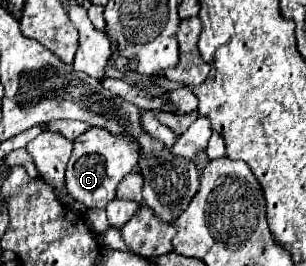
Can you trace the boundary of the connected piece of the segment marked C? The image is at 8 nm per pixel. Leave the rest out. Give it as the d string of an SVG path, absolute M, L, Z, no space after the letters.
M89 127L73 141L73 153L67 163L67 191L87 209L105 209L105 205L115 199L117 183L135 169L137 161L139 147L131 139L113 137L105 129Z

